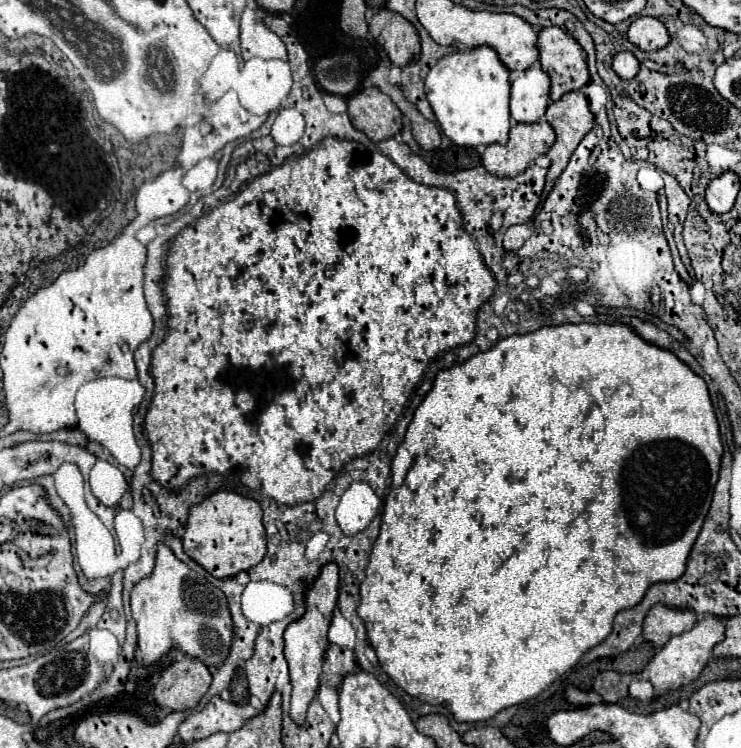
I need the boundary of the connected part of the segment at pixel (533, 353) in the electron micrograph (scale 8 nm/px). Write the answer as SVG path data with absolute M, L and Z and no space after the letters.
M580 322L580 324L542 326L536 332L502 338L490 350L478 352L472 358L468 358L466 362L454 364L452 368L446 368L446 370L438 372L438 376L436 376L436 380L432 384L432 390L426 394L422 404L416 408L414 420L410 422L410 426L406 430L406 438L398 446L396 456L392 460L392 486L390 486L390 492L388 492L388 496L384 500L380 536L376 538L376 542L372 546L370 562L368 562L368 568L366 568L366 578L360 584L358 616L366 624L368 640L370 640L370 646L376 650L380 666L404 692L408 692L410 696L414 696L414 698L418 698L422 702L446 706L454 714L454 718L458 722L482 722L482 720L488 720L488 718L496 716L500 710L504 710L508 706L514 706L514 704L520 704L520 702L526 702L526 700L538 696L558 676L562 676L566 670L570 670L586 650L590 650L592 646L602 642L612 632L612 620L614 620L616 612L620 612L624 608L634 608L644 598L646 590L652 584L672 582L672 580L676 580L676 578L680 578L684 574L688 554L690 554L690 550L692 550L692 546L694 546L694 542L696 542L696 538L700 534L700 528L704 524L704 518L706 518L706 514L710 510L714 486L718 482L722 454L724 454L724 448L722 448L722 440L720 440L720 428L718 428L718 420L716 420L716 414L714 414L714 406L712 406L706 382L688 364L684 364L676 354L672 354L670 350L660 348L660 346L644 340L642 336L638 336L634 332L632 326L628 326L624 322L614 322L614 324Z

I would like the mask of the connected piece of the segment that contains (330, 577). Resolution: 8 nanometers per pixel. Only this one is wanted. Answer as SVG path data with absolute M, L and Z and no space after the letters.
M328 562L322 566L320 574L314 578L312 586L306 588L306 612L302 614L302 618L298 618L296 622L292 622L286 632L284 632L284 640L286 640L286 648L284 648L284 656L288 660L290 666L290 682L292 686L290 718L296 724L302 724L306 718L306 710L308 704L312 702L316 690L318 690L318 678L322 672L322 662L324 662L324 652L328 646L328 626L332 620L332 610L336 606L336 598L338 598L338 566L336 562Z

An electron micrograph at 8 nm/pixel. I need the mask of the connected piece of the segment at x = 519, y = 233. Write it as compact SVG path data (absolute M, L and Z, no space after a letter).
M532 221L509 227L504 234L504 250L508 250L508 252L518 250L532 236L533 230L534 224Z

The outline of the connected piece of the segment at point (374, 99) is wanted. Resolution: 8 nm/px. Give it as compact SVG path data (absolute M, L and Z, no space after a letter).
M366 86L348 100L348 114L352 124L374 142L392 138L402 130L402 112L376 86Z

